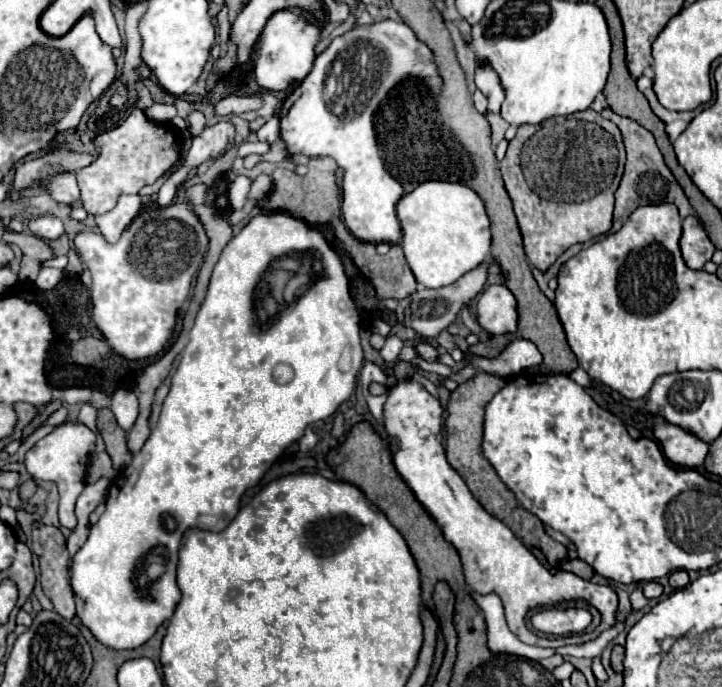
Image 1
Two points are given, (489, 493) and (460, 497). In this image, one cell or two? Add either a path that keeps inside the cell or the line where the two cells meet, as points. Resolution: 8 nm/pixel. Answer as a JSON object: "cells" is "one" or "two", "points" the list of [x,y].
{"cells":"two","points":[[444,446],[449,464],[467,483],[469,490],[479,501],[479,504],[491,516],[509,526],[519,539]]}

